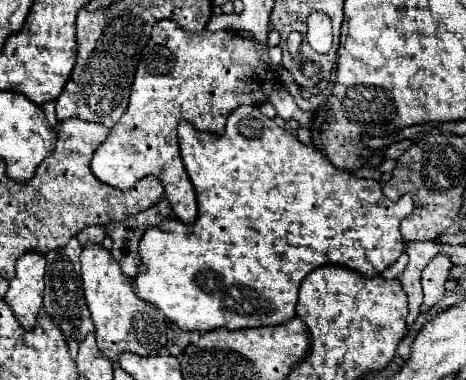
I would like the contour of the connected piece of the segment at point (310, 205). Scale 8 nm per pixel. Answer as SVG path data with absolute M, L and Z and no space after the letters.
M240 106L236 108L236 112L232 112L228 116L226 122L226 132L224 136L216 136L216 134L208 134L208 132L198 132L192 124L188 122L180 122L178 126L178 146L180 146L180 156L184 162L184 168L188 170L188 176L194 184L196 190L196 198L198 198L198 218L194 224L184 224L180 220L164 220L160 226L156 228L148 228L148 232L144 232L142 240L140 240L140 276L136 276L134 286L136 286L136 294L158 306L164 316L168 320L172 320L174 324L178 324L178 328L182 330L198 330L198 332L210 332L216 328L226 328L226 330L240 330L240 328L256 328L256 326L278 326L284 324L288 320L292 320L296 316L296 302L298 302L298 288L304 280L304 276L308 272L312 272L318 266L324 264L336 264L336 266L344 266L350 268L366 278L378 276L382 270L386 270L390 264L394 264L398 260L398 256L404 252L404 240L400 234L400 222L412 214L414 210L414 200L412 196L402 196L398 202L388 200L382 194L382 186L376 180L366 180L366 178L356 178L350 172L344 172L332 164L328 164L326 156L316 150L314 146L306 146L302 144L292 132L288 132L286 128L280 128L274 120L270 120L268 116L264 116L260 112L258 106Z

